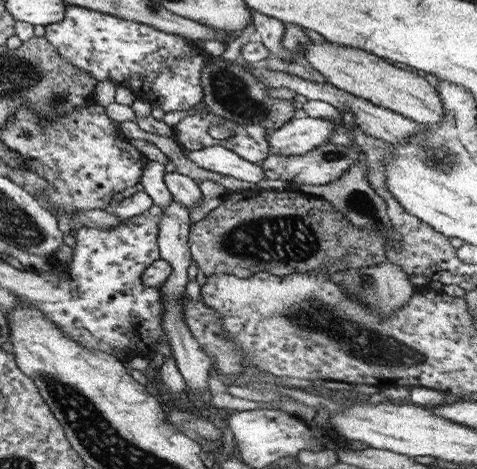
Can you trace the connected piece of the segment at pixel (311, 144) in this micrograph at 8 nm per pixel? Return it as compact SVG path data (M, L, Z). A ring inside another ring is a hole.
M292 118L266 137L269 154L298 156L328 142L335 123L320 118Z

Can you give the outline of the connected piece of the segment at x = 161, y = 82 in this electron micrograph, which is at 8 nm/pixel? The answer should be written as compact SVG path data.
M68 4L65 6L65 18L48 24L45 37L70 65L88 72L98 82L108 80L116 87L128 88L136 98L148 100L152 108L160 108L166 114L192 110L204 98L200 76L213 57L188 37Z

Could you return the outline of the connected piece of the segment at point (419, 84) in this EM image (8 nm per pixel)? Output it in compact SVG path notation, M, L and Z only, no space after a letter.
M309 42L303 49L303 56L312 68L327 82L340 90L362 97L372 104L388 108L402 114L405 118L424 126L435 128L443 122L444 104L438 96L437 88L426 79L417 75L415 70L408 71L392 65L360 48L346 47L330 42Z

